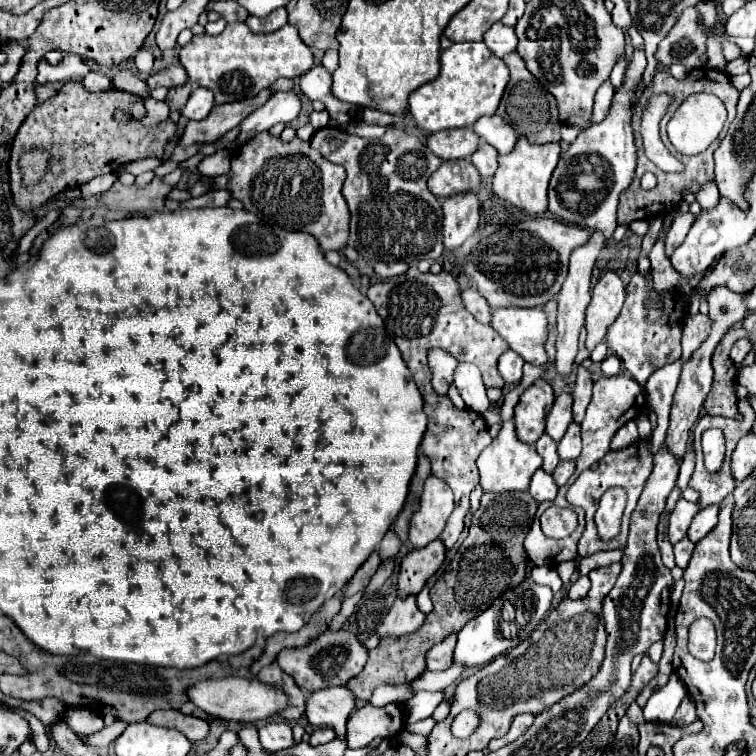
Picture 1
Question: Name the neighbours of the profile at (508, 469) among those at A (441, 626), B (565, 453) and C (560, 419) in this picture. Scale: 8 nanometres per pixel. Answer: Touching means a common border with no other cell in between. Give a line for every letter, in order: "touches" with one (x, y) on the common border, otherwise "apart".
A: touches (506, 491)
B: apart
C: apart

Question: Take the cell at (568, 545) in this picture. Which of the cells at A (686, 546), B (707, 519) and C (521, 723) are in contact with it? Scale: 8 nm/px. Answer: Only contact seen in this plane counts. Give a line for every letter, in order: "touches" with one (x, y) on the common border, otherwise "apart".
A: apart
B: apart
C: apart

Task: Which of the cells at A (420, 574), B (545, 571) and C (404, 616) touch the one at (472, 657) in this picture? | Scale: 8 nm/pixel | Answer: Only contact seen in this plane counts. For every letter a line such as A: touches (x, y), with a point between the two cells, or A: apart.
A: apart
B: touches (541, 584)
C: apart

